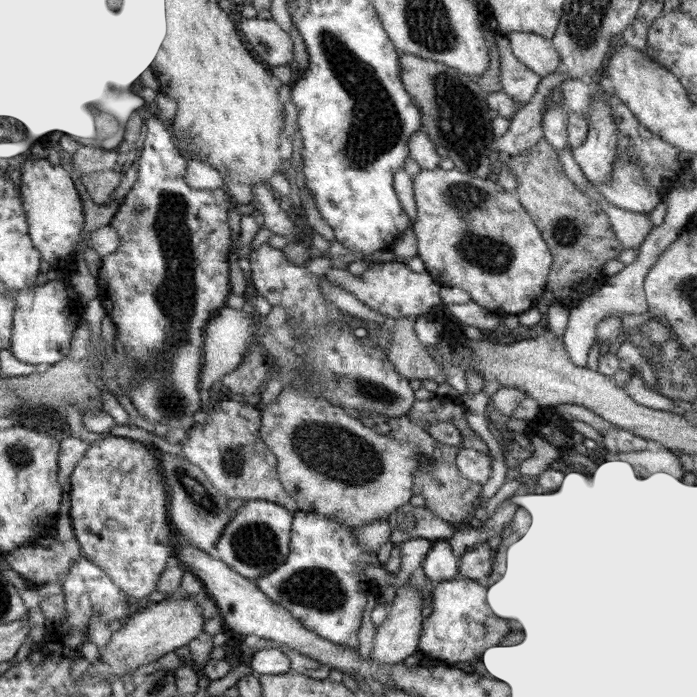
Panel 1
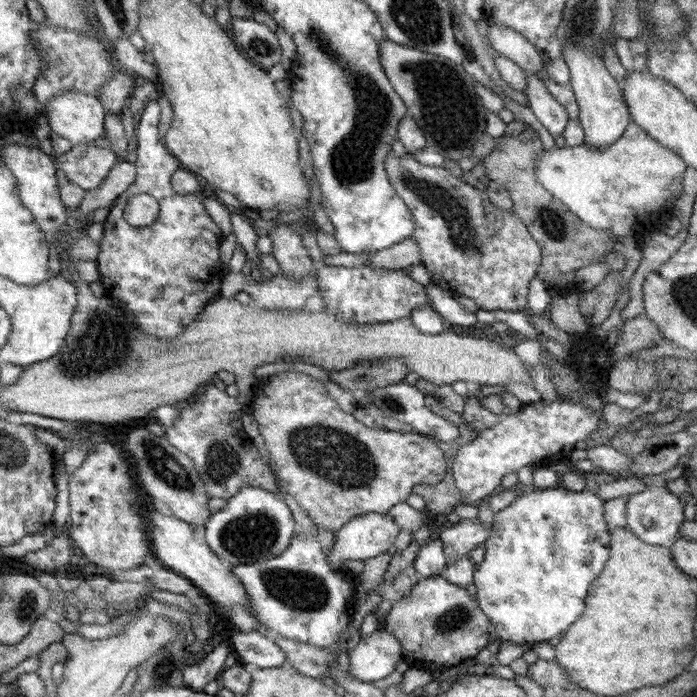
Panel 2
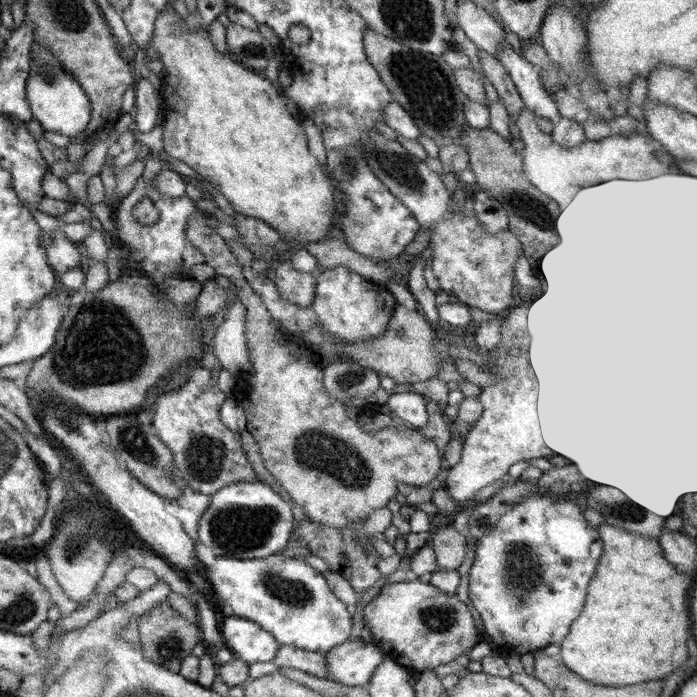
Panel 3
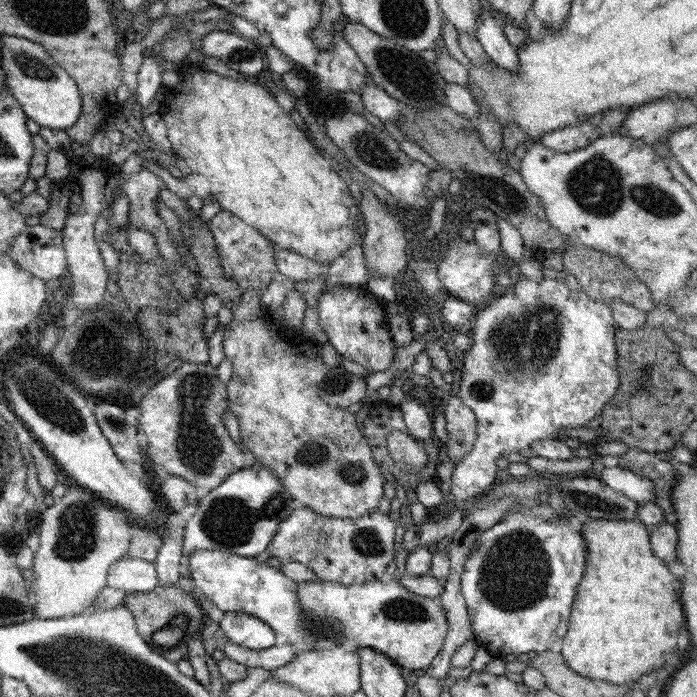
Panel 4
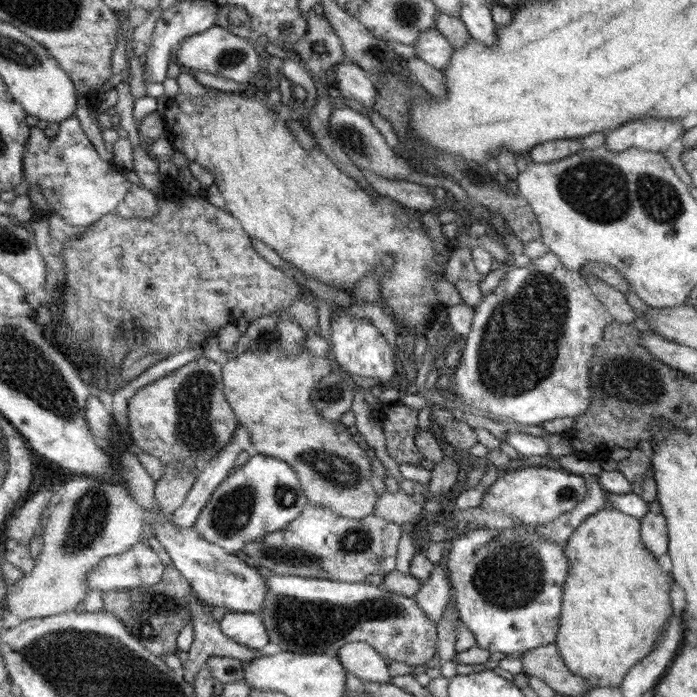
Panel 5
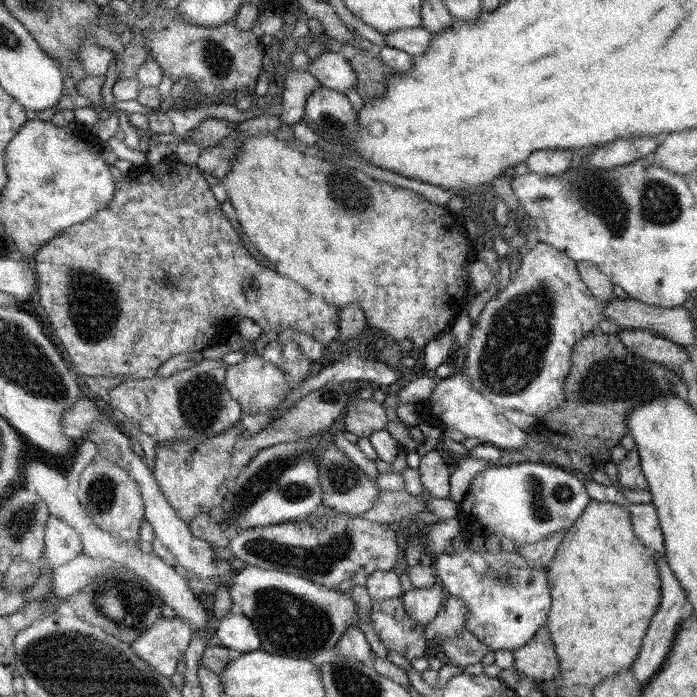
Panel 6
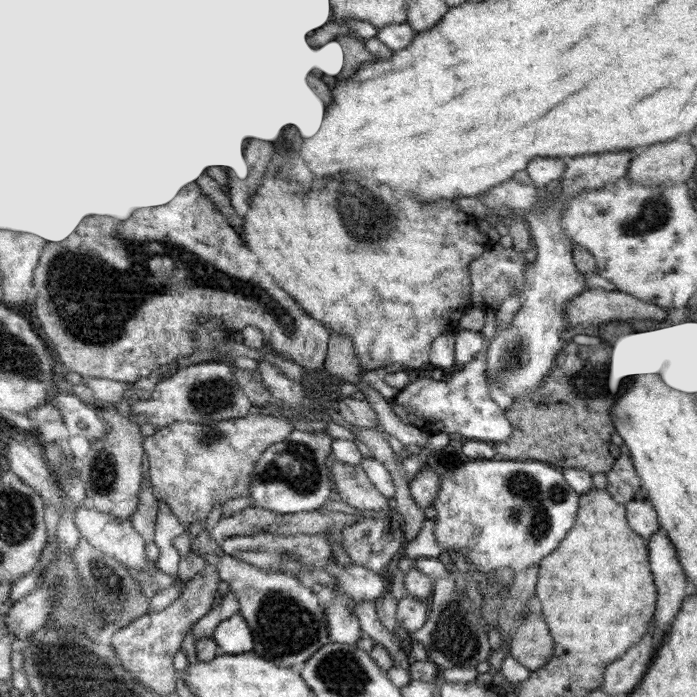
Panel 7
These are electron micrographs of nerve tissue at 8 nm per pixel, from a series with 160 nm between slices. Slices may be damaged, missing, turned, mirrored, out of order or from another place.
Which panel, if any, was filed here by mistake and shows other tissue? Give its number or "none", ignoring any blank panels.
none

